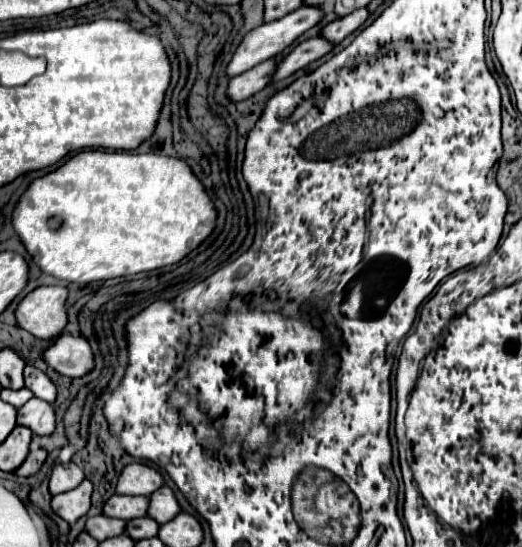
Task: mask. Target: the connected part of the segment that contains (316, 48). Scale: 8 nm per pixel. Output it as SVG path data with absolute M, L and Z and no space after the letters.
M314 37L308 41L302 41L300 45L296 45L288 55L284 55L284 59L278 65L278 71L274 73L274 79L286 79L292 73L296 73L298 69L318 61L320 57L328 55L334 49L334 43L324 39L324 37Z

